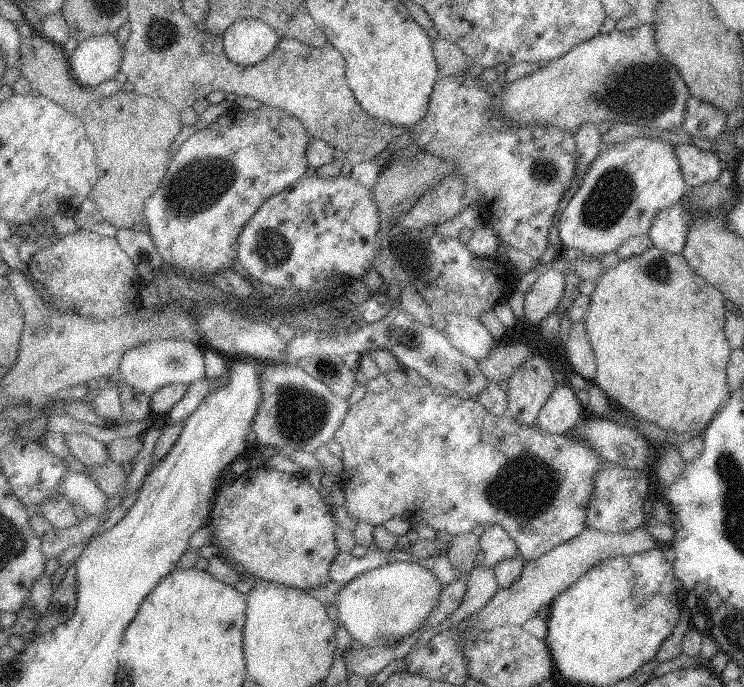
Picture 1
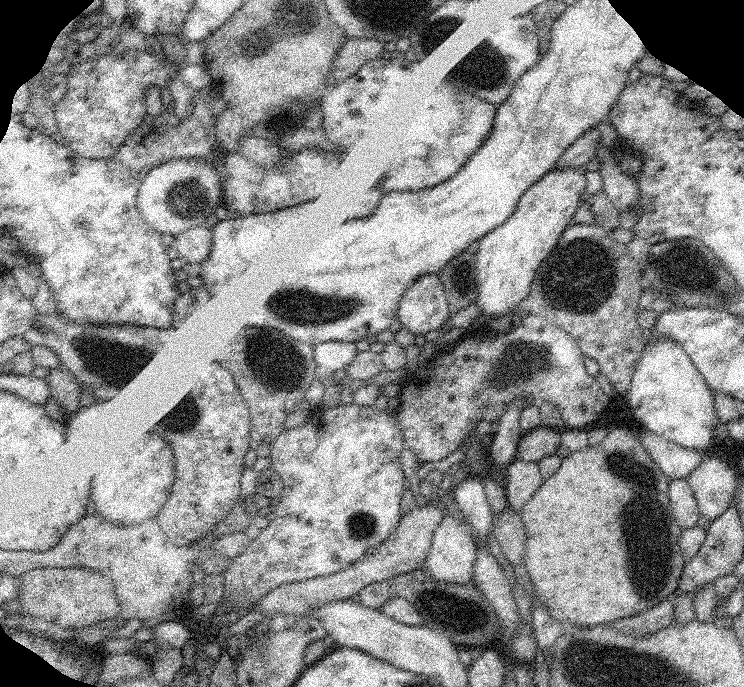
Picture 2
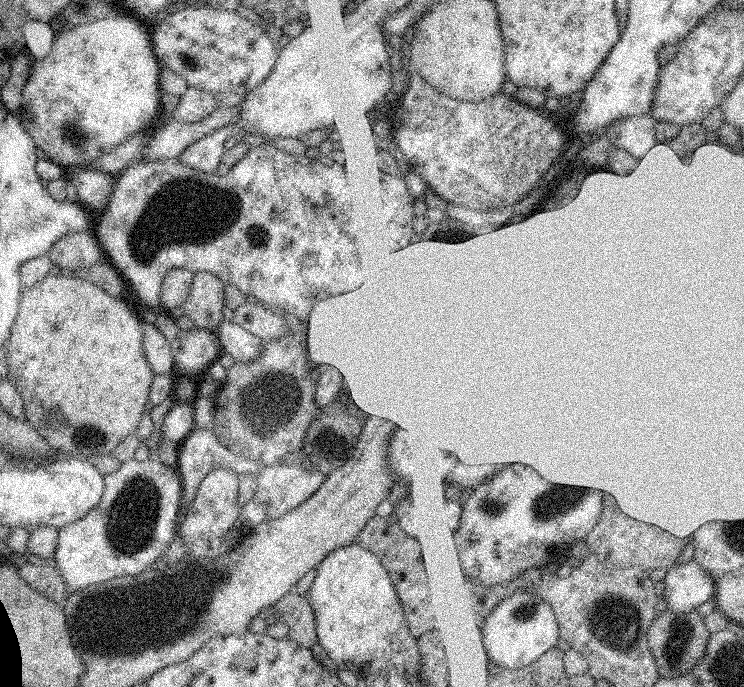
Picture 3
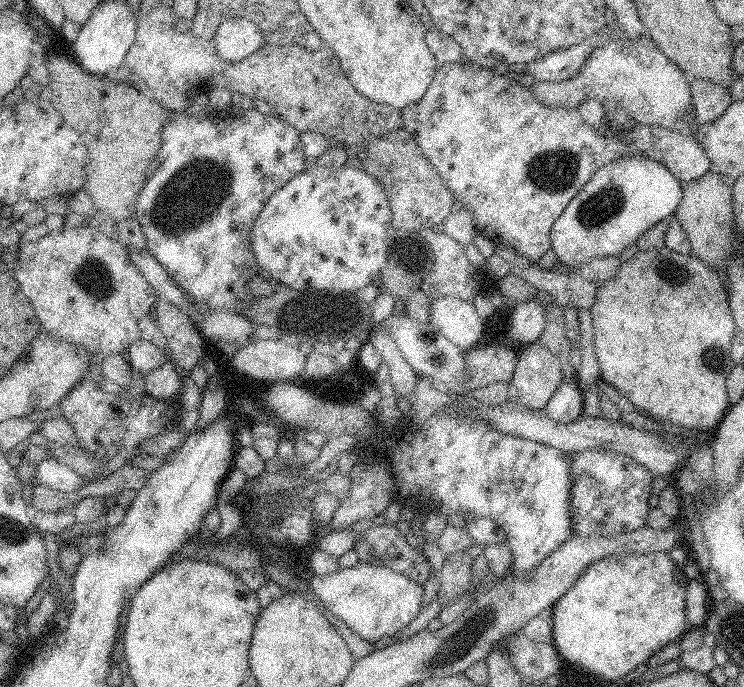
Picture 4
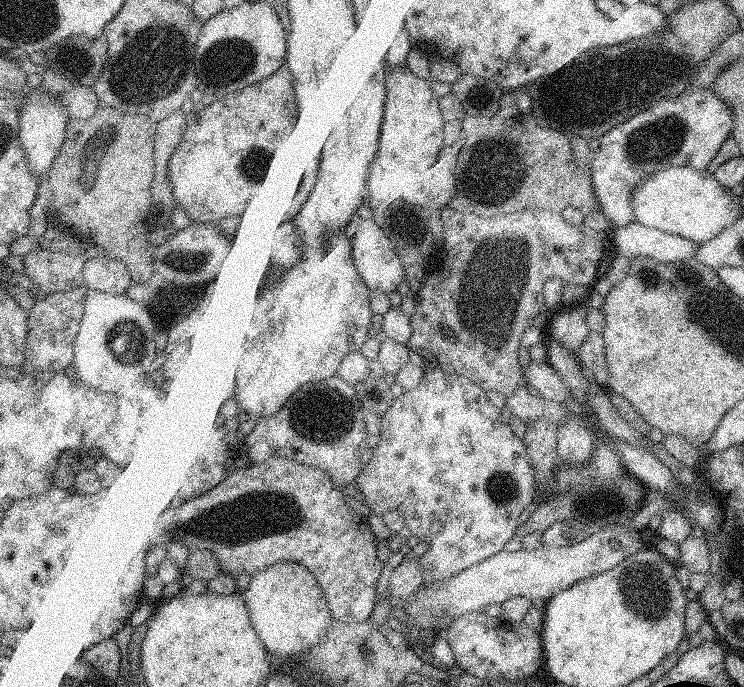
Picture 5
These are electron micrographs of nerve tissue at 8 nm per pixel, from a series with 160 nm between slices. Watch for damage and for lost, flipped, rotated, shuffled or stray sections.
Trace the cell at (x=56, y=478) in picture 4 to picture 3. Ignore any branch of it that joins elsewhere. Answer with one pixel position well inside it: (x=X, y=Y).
(x=634, y=134)

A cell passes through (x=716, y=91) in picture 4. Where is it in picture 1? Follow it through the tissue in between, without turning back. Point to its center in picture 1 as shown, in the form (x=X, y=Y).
(x=701, y=120)

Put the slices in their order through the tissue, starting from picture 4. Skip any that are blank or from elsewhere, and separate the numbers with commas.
4, 1, 3, 5, 2

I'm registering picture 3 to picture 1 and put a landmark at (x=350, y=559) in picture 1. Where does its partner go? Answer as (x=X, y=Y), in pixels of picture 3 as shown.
(x=391, y=125)

